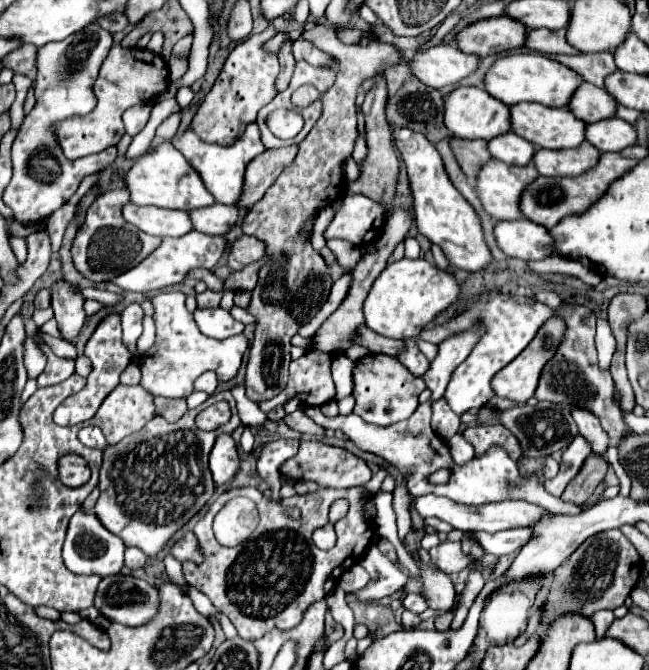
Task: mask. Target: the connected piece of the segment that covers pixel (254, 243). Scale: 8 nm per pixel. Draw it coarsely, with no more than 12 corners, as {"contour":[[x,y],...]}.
{"contour":[[239,237],[229,249],[229,267],[241,271],[261,261],[265,245],[257,237]]}

